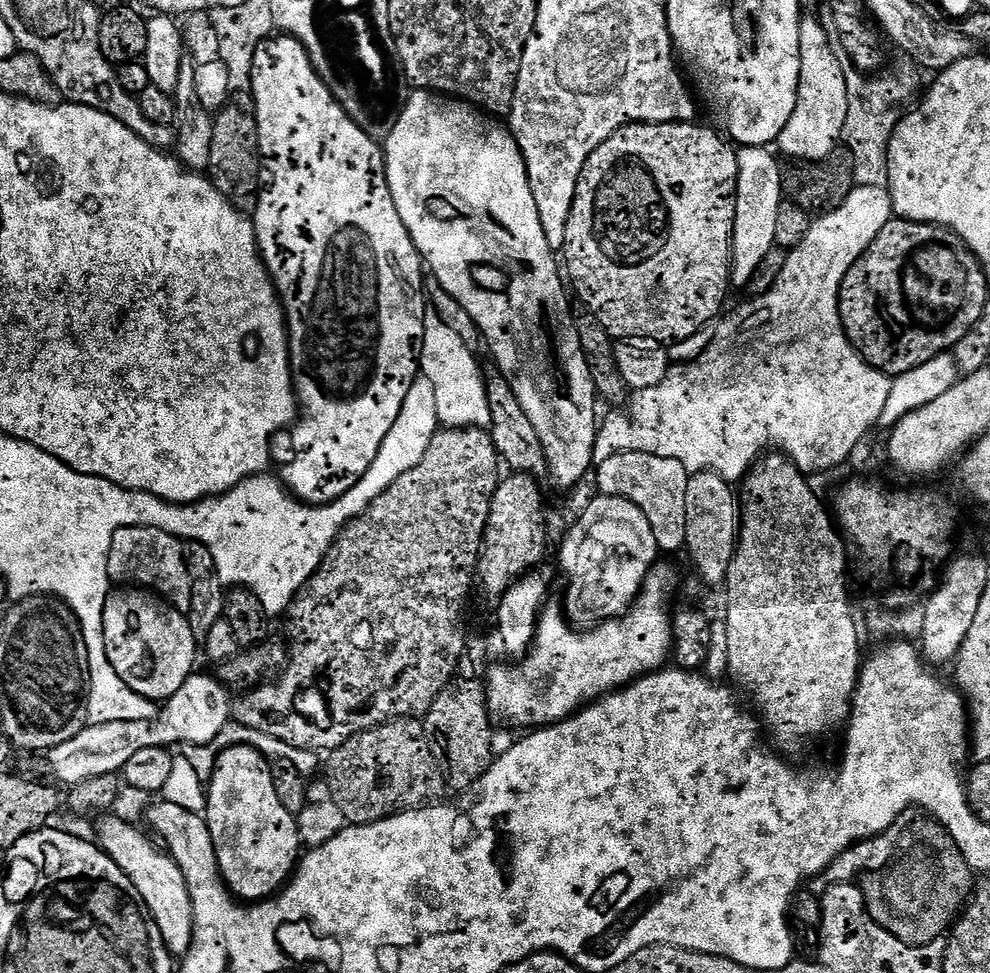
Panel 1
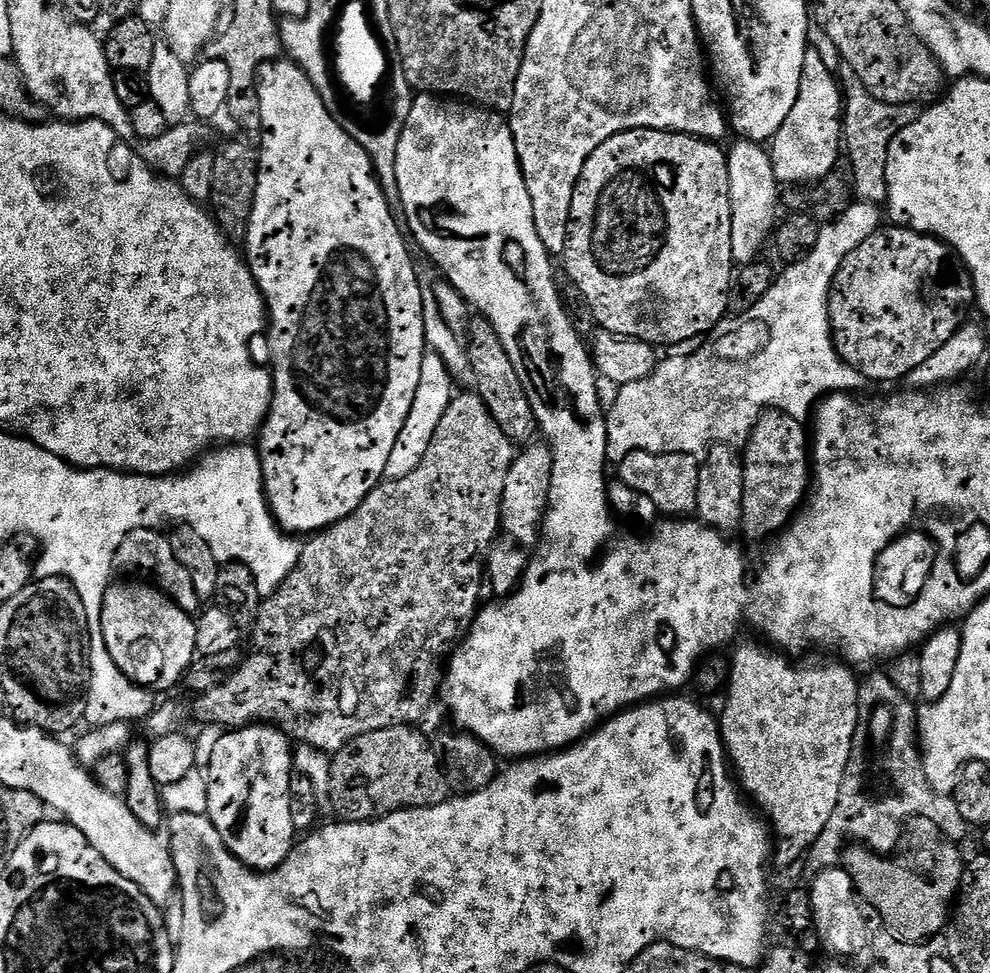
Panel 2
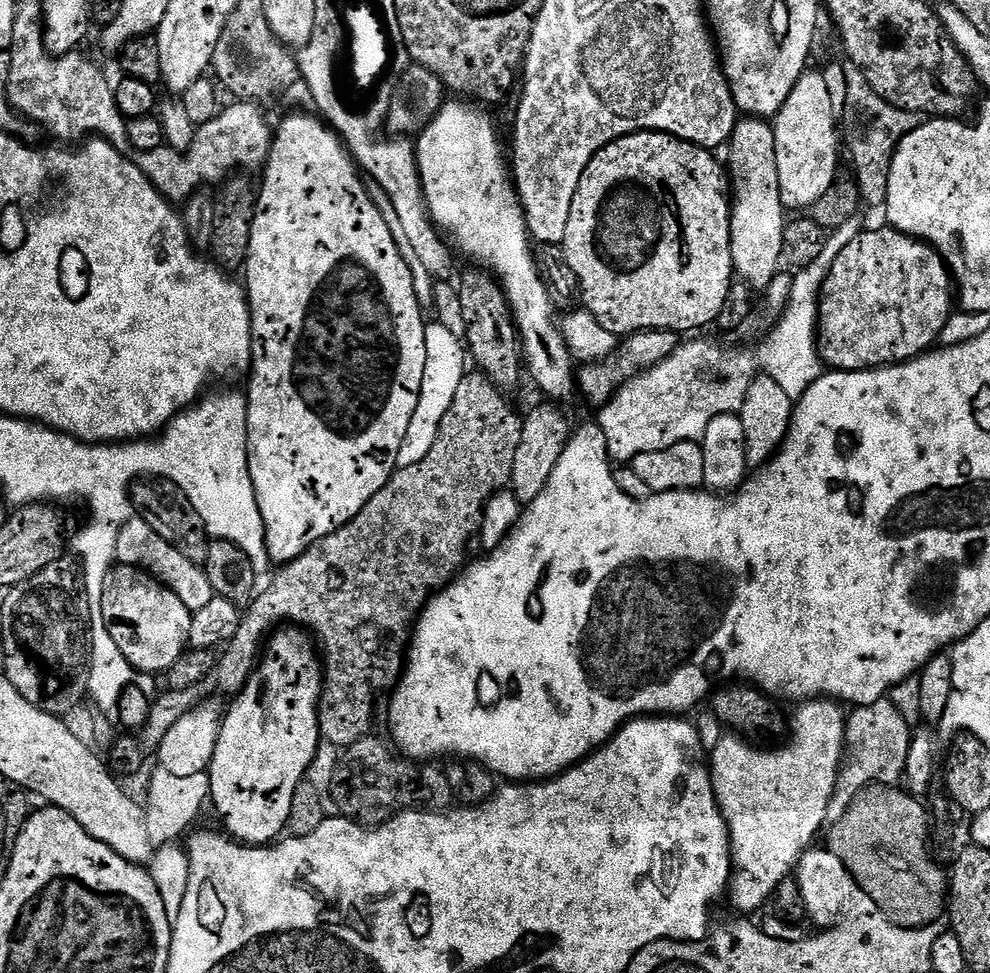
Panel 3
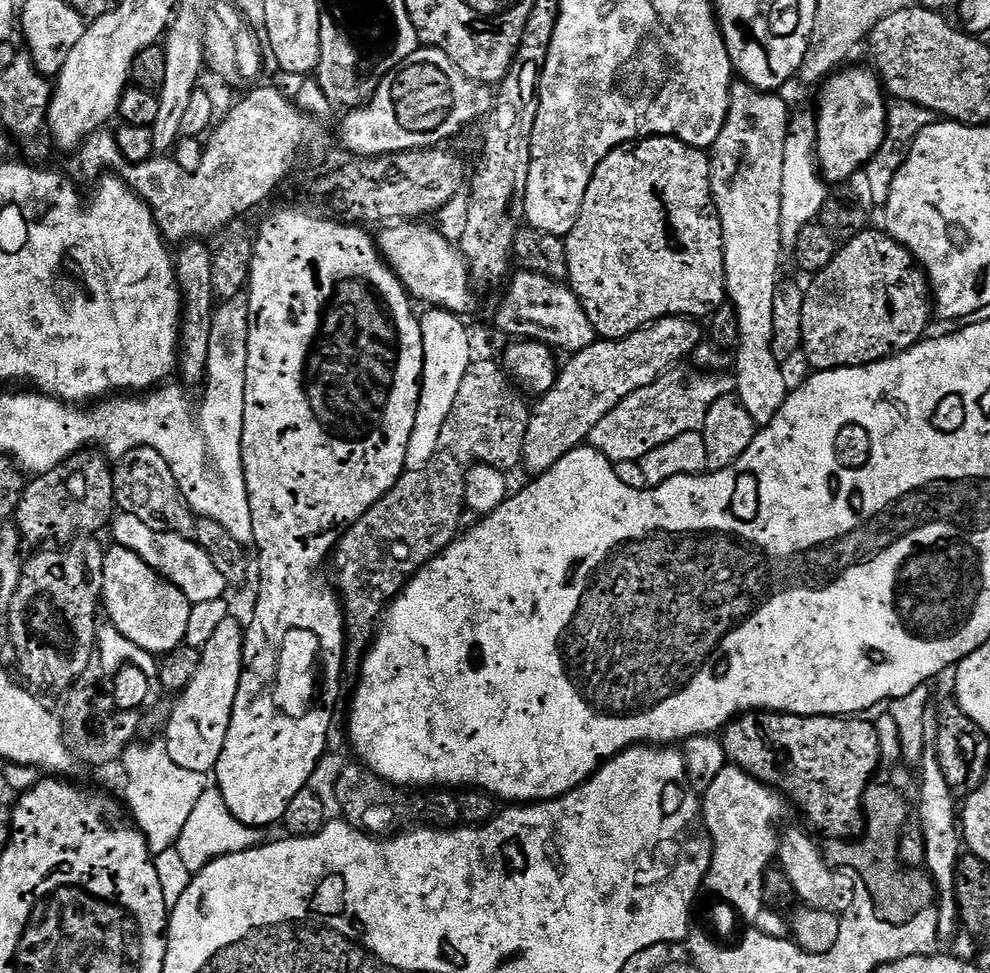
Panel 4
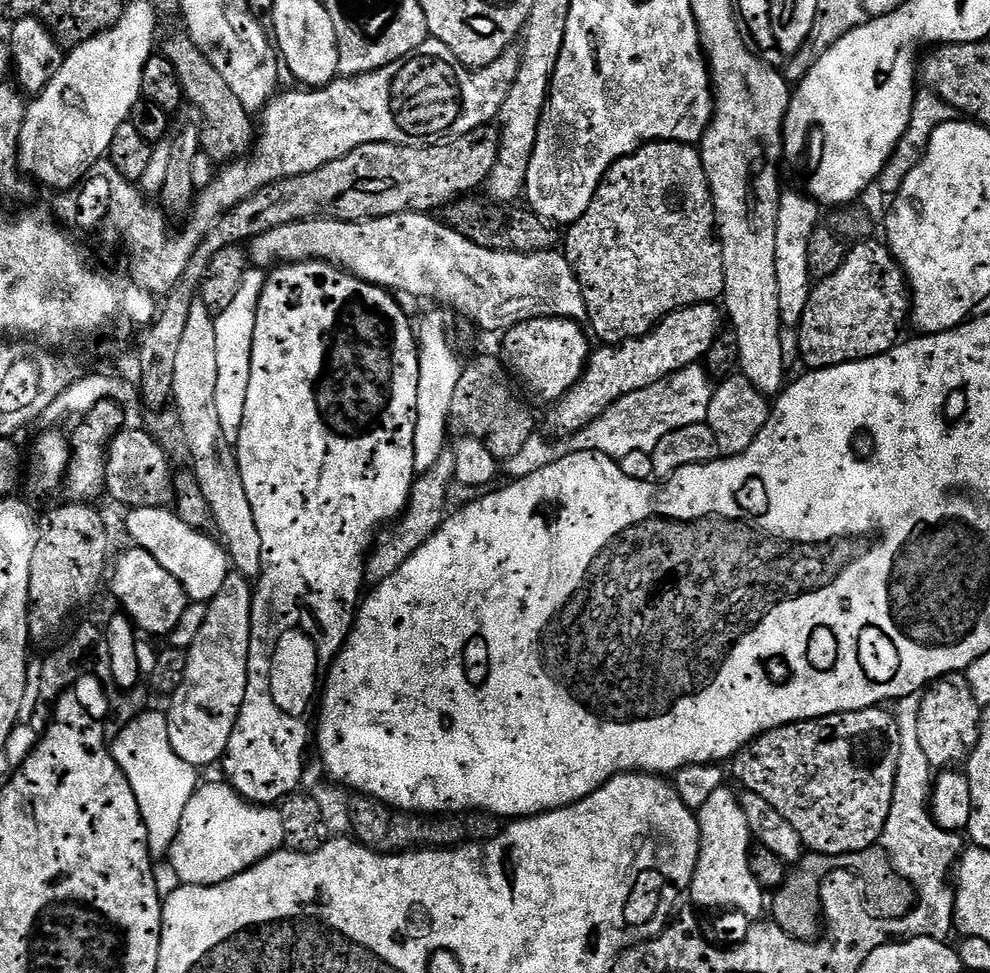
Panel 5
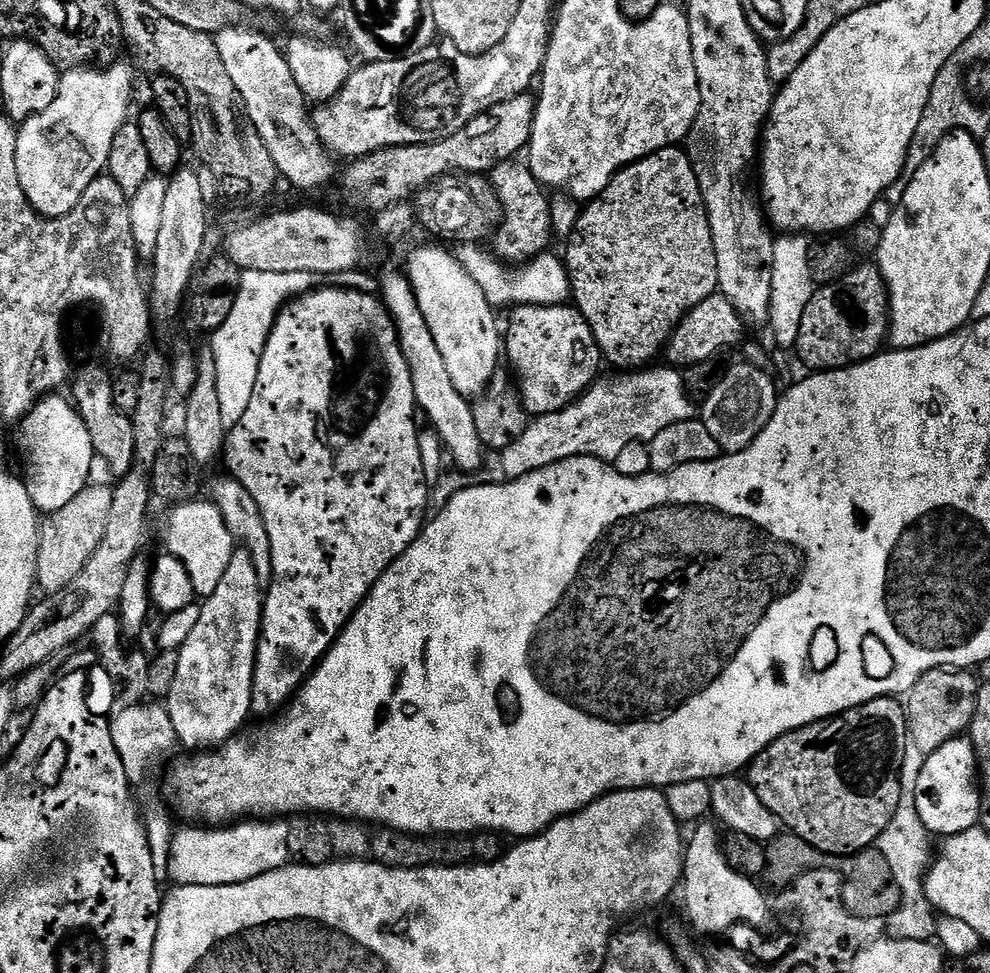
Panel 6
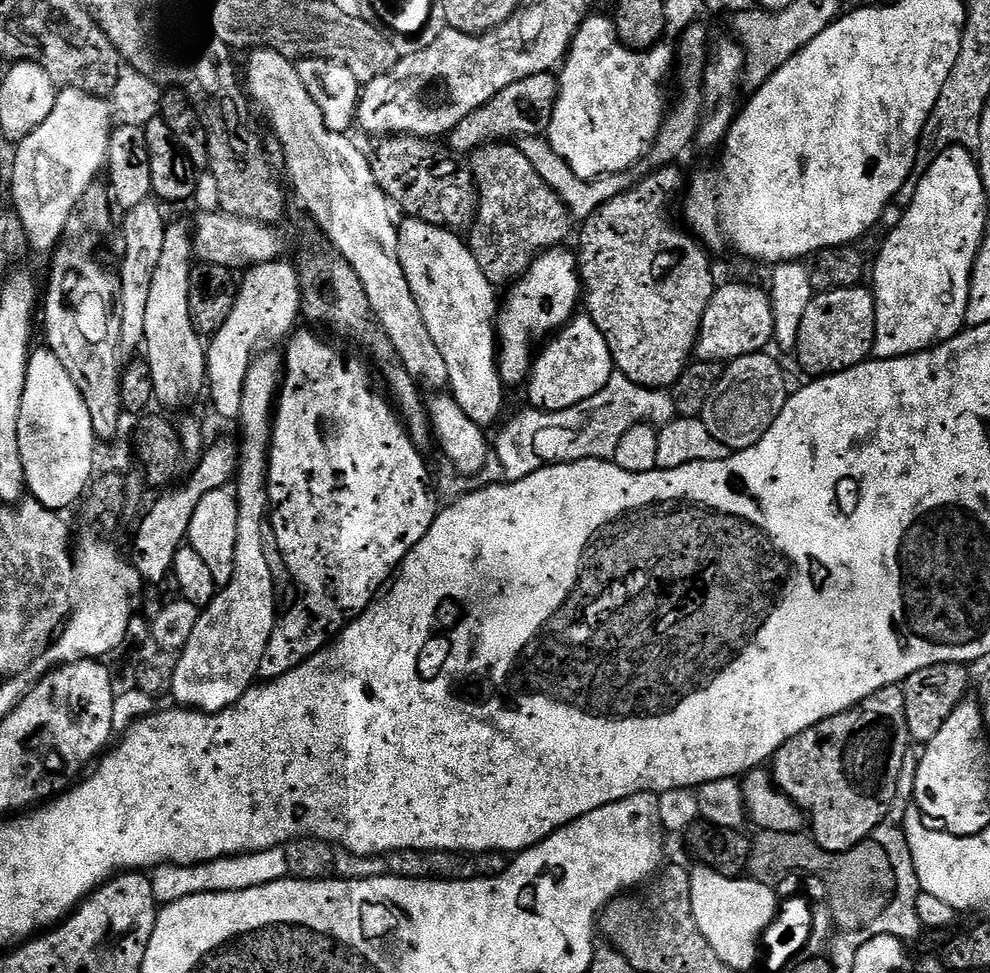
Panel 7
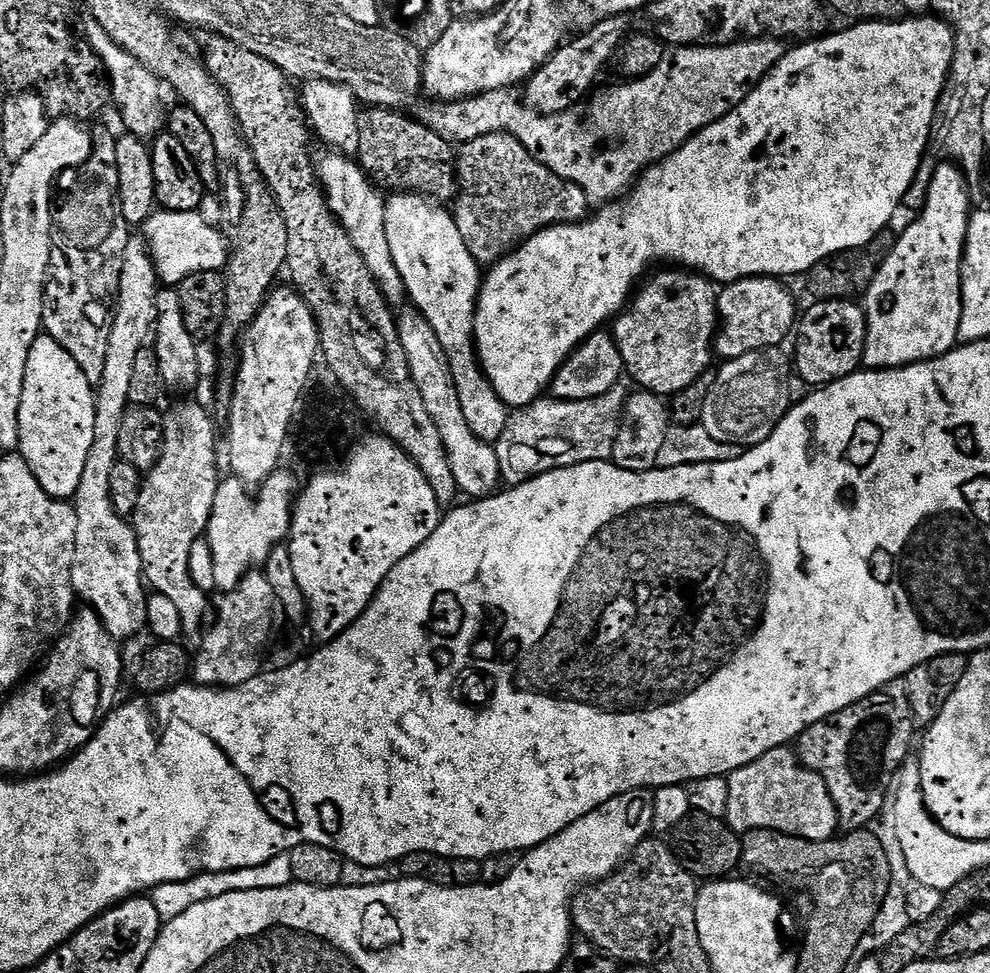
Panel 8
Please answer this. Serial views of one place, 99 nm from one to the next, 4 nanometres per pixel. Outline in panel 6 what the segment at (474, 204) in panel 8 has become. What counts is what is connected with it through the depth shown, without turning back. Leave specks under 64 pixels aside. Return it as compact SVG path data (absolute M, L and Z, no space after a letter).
M515 159L494 166L490 179L504 211L504 223L492 237L490 248L497 260L519 266L539 256L549 247L548 239L553 239L550 196L544 185L536 181L527 163L517 162Z

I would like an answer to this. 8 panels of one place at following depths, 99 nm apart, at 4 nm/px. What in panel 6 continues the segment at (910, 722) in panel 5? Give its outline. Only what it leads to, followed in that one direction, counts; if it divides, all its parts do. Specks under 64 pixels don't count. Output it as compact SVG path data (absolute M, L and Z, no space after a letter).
M912 741L906 744L903 755L902 770L900 771L900 785L902 786L898 808L890 820L890 825L879 835L875 848L886 853L888 858L894 858L894 872L902 886L906 886L906 902L898 916L894 916L894 924L888 922L887 935L895 940L927 940L931 941L936 935L937 915L925 894L924 878L931 865L930 839L932 839L926 825L922 822L917 810L918 777L925 764L922 750Z

